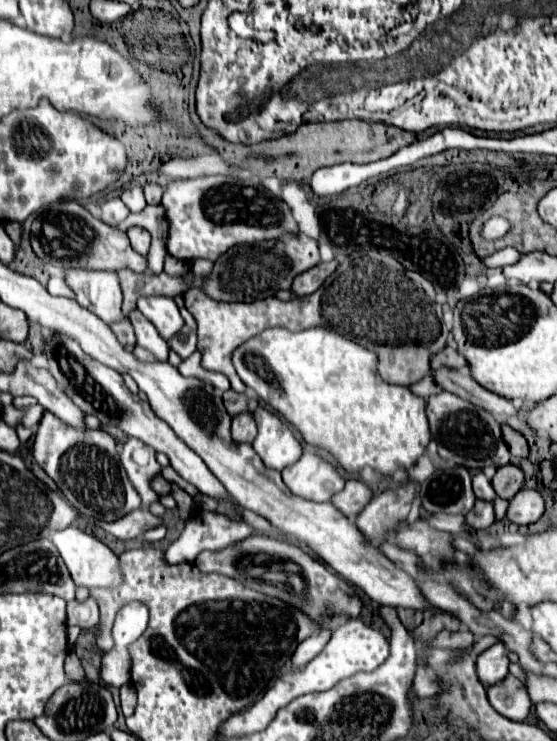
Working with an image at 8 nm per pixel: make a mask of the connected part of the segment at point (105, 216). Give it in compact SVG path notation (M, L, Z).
M110 198L110 200L102 202L102 206L100 206L100 220L110 226L120 224L128 214L130 214L130 210L124 206L124 202L120 198Z

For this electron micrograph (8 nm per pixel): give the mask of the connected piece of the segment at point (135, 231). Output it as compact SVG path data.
M138 226L130 228L126 234L128 234L128 238L130 238L132 248L134 248L138 254L146 256L146 254L148 254L148 248L150 248L150 234L148 234L144 228L138 228Z

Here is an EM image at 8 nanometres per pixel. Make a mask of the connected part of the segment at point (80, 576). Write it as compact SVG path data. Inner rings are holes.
M66 528L60 530L52 536L54 546L58 548L62 560L66 562L72 580L76 582L76 586L86 586L86 588L110 588L110 586L118 586L120 584L120 566L118 566L118 556L106 546L102 544L98 538L86 534L80 528Z

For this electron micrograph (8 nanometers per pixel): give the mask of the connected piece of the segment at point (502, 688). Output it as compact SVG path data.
M506 676L502 682L492 684L488 688L488 700L502 716L518 722L526 720L532 708L524 682L514 676Z

